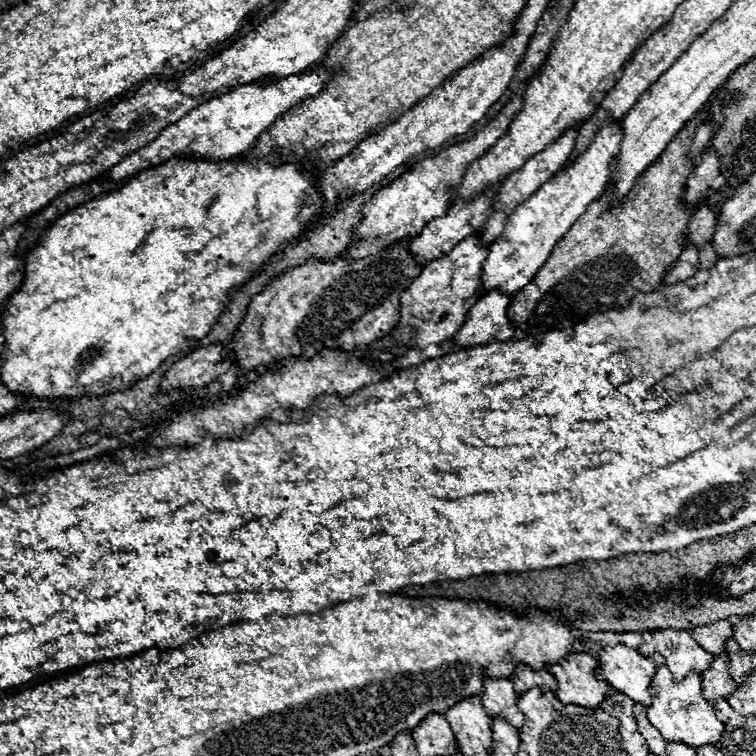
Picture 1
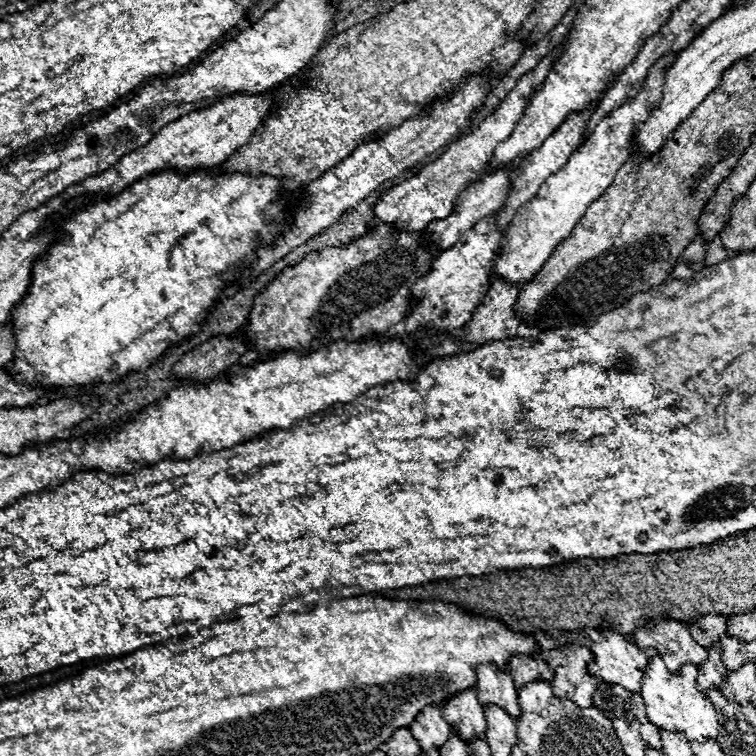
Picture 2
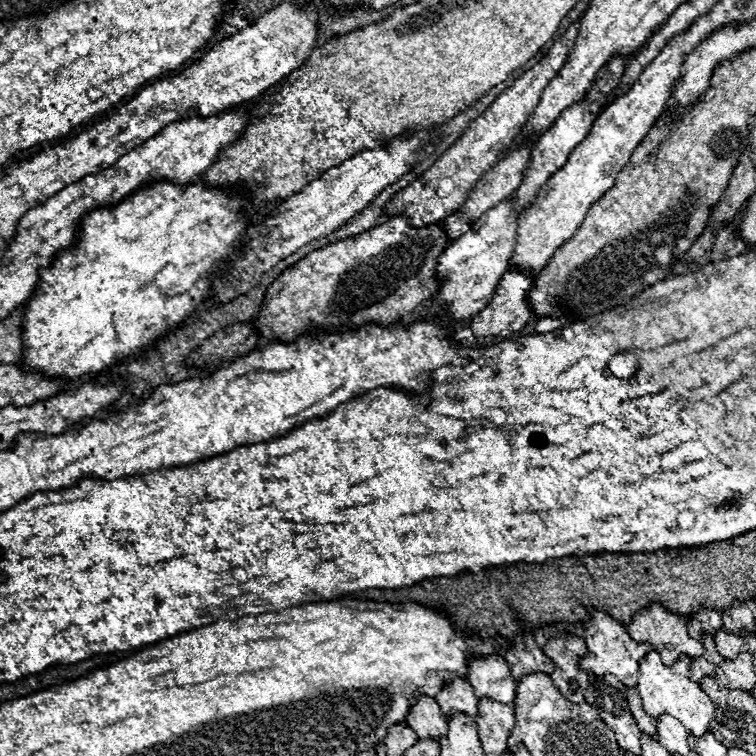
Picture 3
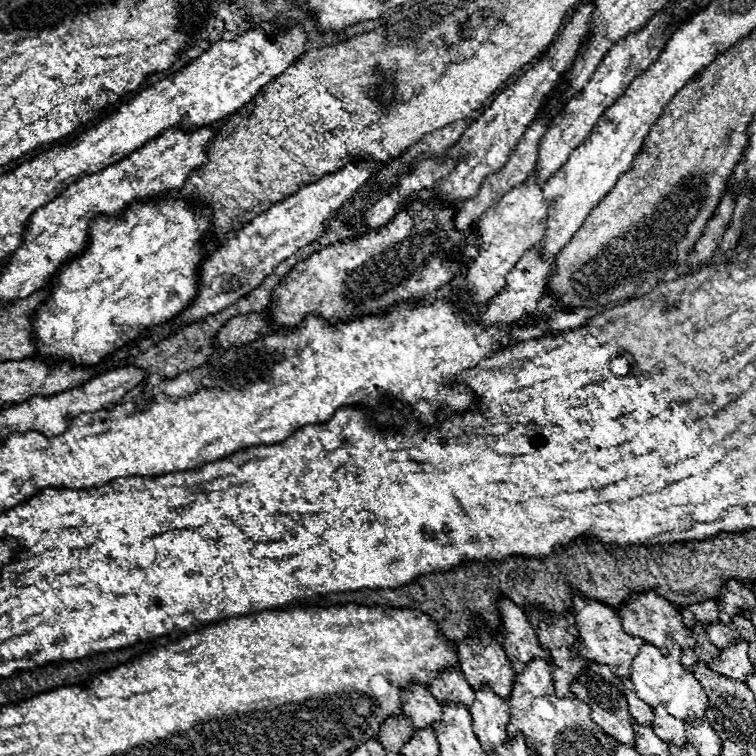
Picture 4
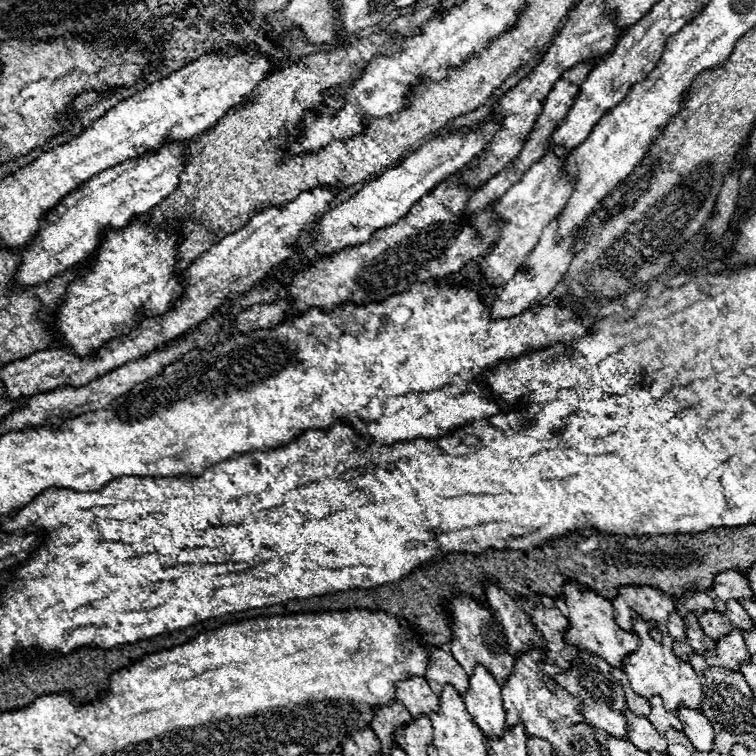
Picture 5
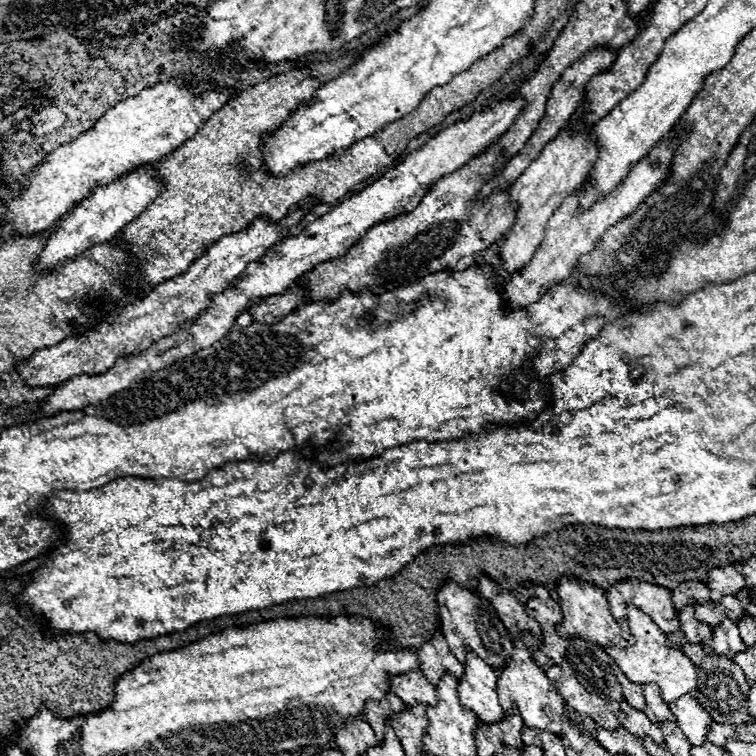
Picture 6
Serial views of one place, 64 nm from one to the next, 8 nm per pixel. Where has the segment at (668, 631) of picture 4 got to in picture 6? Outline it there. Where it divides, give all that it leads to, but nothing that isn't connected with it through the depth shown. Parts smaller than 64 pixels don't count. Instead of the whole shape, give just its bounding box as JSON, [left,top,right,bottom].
[606,580,680,632]

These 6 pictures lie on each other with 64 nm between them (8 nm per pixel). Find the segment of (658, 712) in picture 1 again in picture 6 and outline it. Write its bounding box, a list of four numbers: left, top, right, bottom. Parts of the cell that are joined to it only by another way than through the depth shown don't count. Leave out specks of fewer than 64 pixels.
[610,606,698,704]

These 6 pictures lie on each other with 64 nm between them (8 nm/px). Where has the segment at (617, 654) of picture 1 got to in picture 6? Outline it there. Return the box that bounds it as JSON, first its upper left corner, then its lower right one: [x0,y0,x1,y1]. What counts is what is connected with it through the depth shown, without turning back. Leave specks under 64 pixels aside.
[556,574,634,650]

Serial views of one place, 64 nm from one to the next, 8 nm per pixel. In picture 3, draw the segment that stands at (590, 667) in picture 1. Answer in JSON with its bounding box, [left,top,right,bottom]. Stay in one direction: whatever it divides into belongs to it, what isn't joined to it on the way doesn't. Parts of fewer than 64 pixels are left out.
[544,634,590,704]

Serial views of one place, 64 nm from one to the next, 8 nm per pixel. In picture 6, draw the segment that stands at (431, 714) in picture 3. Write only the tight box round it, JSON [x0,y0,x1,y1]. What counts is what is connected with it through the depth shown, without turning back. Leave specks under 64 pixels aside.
[392,672,436,706]

